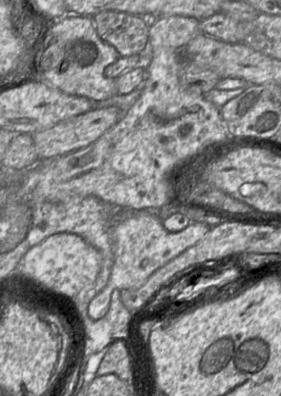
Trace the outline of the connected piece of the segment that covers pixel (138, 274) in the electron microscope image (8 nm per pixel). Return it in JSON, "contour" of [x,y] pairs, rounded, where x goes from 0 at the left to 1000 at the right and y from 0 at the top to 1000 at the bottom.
{"contour":[[[399,525],[402,669],[370,730],[320,763],[313,795],[331,808],[367,803],[388,783],[395,742],[409,730],[491,727],[566,677],[708,611],[747,581],[715,561],[683,561],[637,586],[601,586],[559,533],[473,525]]]}

